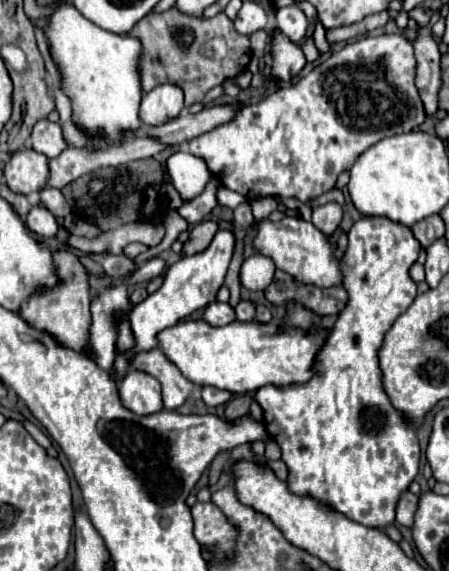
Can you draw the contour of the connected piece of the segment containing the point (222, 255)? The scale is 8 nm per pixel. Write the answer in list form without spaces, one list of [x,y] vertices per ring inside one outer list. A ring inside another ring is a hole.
[[[217,231],[217,235],[213,237],[211,245],[197,255],[191,257],[181,257],[177,263],[173,263],[167,273],[165,273],[165,281],[161,285],[161,289],[153,295],[149,295],[143,303],[135,305],[129,321],[131,321],[131,329],[135,333],[139,351],[149,351],[151,347],[157,347],[157,333],[175,325],[179,319],[191,315],[197,309],[203,309],[205,305],[209,305],[211,301],[215,301],[219,287],[223,285],[231,255],[233,255],[233,247],[235,247],[235,237],[231,231]]]

